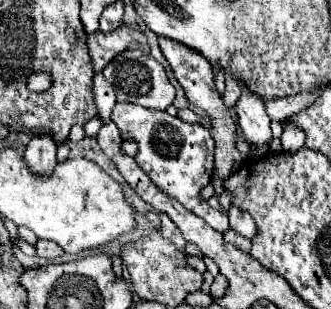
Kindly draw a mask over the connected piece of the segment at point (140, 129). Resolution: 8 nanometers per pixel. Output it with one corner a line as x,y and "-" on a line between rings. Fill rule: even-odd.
116,104
112,110
112,122
120,128
124,140
134,138
138,142
138,154
134,160
156,182
156,186
176,198
186,210
200,216
214,230
228,230
228,216
222,210
214,210
206,200
200,198
202,188
212,178
214,140
208,128
200,124
186,124
166,112
148,110
134,104

